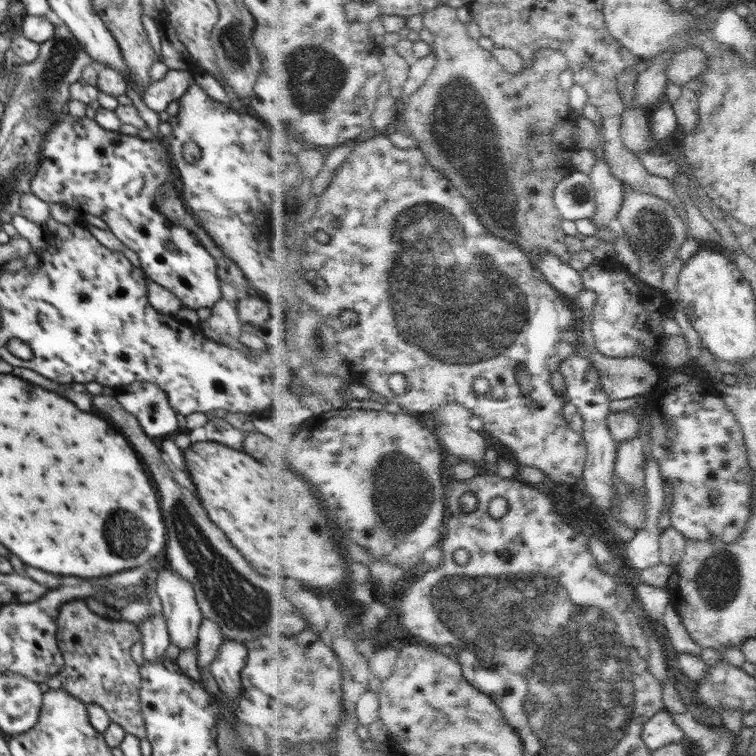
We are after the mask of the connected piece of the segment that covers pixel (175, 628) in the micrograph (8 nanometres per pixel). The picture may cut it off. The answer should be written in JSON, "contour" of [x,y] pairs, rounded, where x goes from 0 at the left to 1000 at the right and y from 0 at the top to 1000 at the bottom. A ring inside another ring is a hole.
{"contour":[[[225,753],[210,757],[205,763],[206,783],[214,796],[225,848],[230,849],[239,862],[254,857],[261,852],[263,829],[270,817],[254,772]]]}

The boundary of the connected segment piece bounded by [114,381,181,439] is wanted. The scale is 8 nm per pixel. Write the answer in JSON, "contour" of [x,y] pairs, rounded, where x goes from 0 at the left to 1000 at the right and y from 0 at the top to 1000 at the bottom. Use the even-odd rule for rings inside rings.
{"contour":[[[180,504],[155,513],[151,524],[161,540],[183,554],[197,578],[210,581],[239,570],[234,545],[225,537],[220,519],[208,508]]]}

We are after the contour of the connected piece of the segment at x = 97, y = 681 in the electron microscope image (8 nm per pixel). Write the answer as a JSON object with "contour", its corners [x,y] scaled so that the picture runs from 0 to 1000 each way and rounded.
{"contour":[[[107,791],[87,795],[74,823],[74,847],[86,876],[77,892],[81,910],[114,931],[134,934],[147,955],[189,978],[194,968],[184,925],[188,896],[172,864],[172,857],[188,847],[181,825],[130,815]]]}

